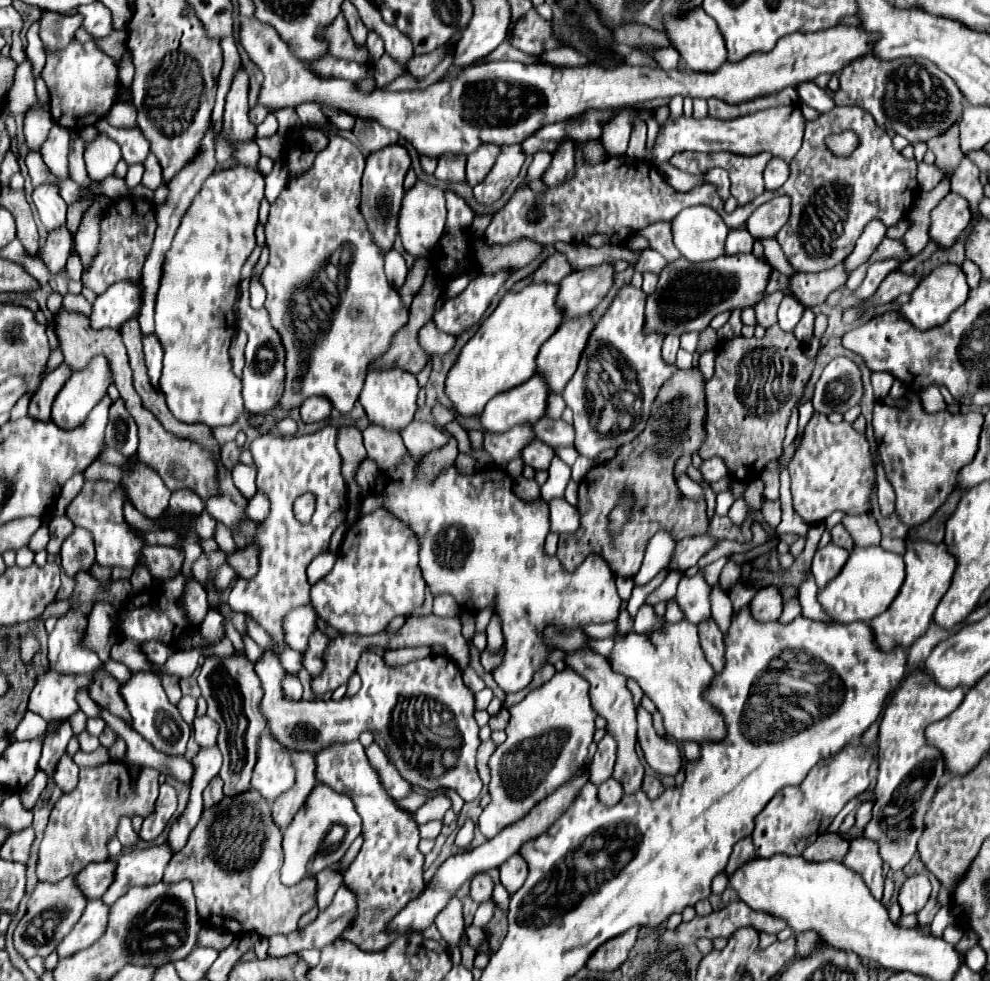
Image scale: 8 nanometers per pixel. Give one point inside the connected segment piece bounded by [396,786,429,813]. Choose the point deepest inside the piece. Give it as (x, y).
(412, 802)

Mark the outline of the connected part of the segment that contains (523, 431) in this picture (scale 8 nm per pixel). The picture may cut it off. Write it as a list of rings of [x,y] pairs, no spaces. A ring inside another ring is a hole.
[[[531,426],[511,428],[509,432],[503,434],[483,432],[483,450],[493,458],[495,464],[505,466],[513,458],[519,458],[519,452],[523,444],[527,444],[527,440],[533,440]]]

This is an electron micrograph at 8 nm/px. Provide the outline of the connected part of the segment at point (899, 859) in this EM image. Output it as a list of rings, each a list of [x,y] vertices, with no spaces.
[[[917,668],[903,680],[891,698],[891,704],[885,708],[879,730],[881,748],[873,820],[865,826],[865,836],[879,842],[879,854],[885,862],[889,862],[893,872],[903,870],[903,866],[917,852],[917,840],[923,832],[923,816],[945,770],[943,754],[925,740],[925,728],[947,718],[963,698],[963,686],[945,690],[931,676],[927,676],[923,668]]]

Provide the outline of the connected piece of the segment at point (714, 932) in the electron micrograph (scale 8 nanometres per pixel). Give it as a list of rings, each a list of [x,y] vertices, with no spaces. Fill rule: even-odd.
[[[737,900],[709,916],[695,916],[691,922],[681,922],[673,932],[665,930],[661,934],[661,940],[671,944],[695,944],[699,938],[729,938],[735,930],[747,926],[767,934],[779,934],[787,928],[783,920],[771,920],[771,916],[763,916],[763,912],[751,912],[747,904]]]

